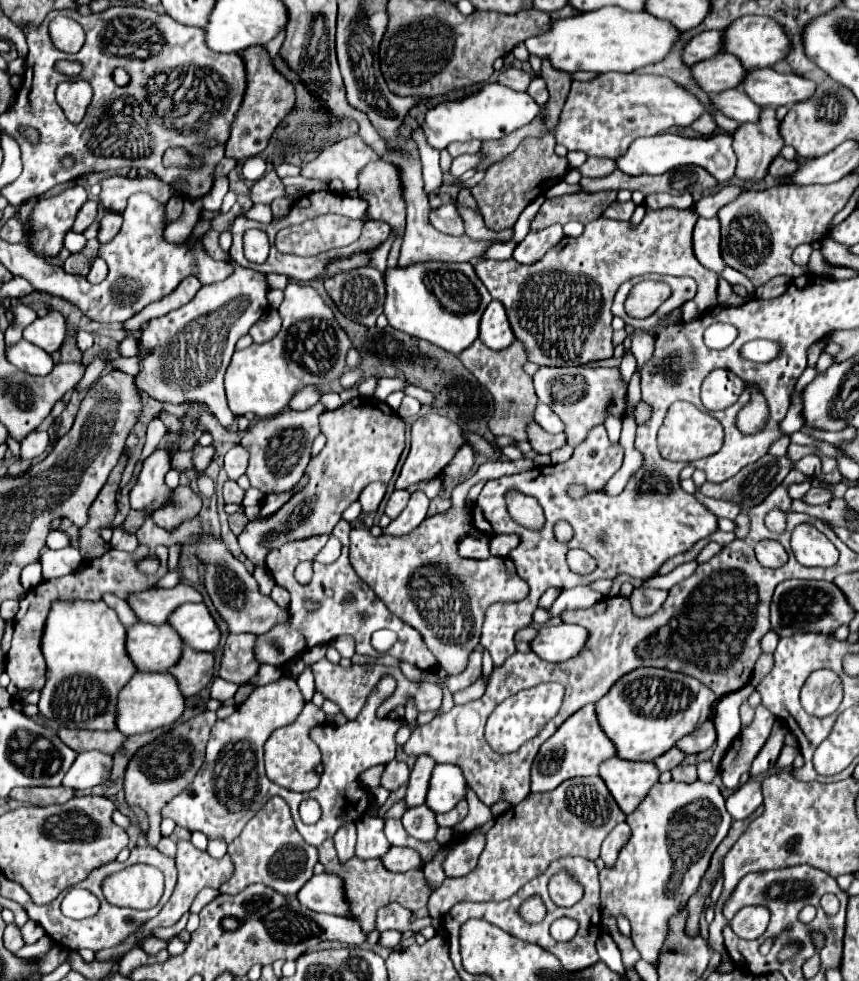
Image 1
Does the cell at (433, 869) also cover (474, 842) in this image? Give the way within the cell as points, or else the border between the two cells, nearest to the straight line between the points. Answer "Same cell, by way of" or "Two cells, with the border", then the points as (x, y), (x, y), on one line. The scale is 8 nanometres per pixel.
Two cells, with the border (446, 847), (445, 859), (441, 862), (441, 866), (447, 878)

